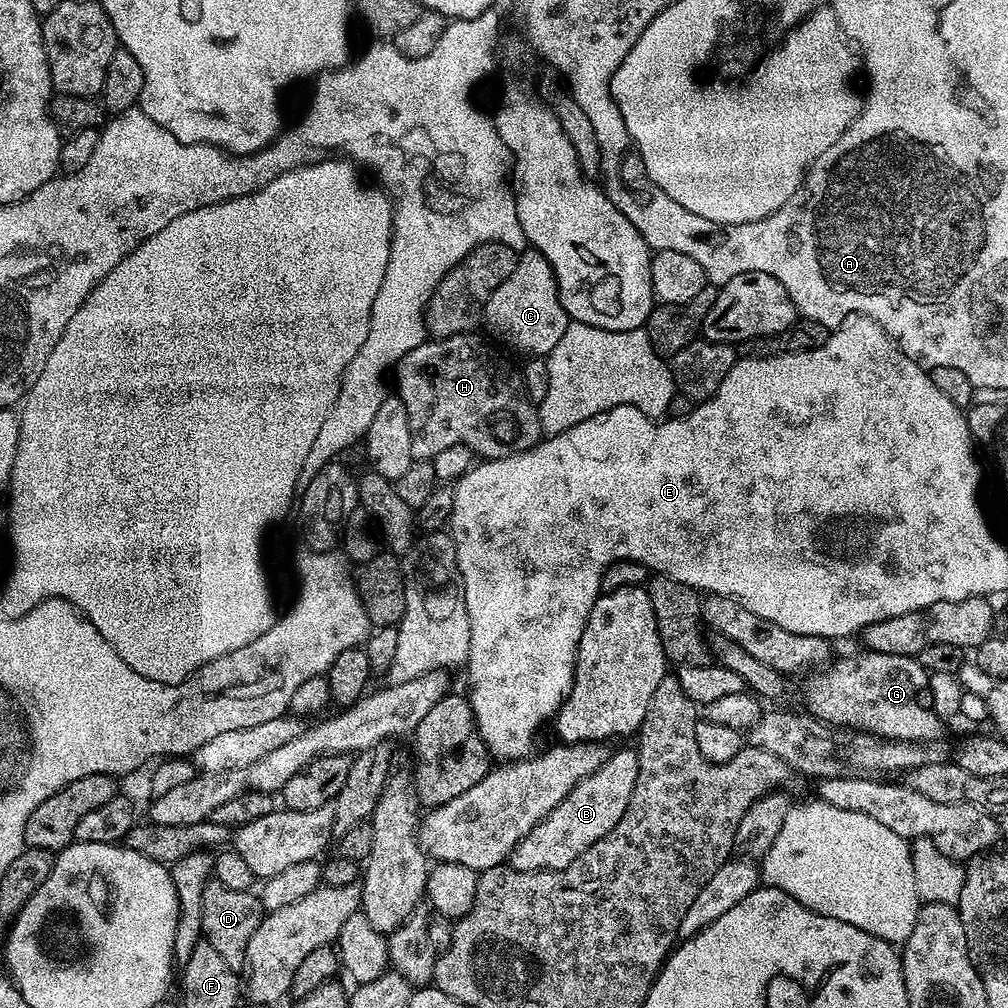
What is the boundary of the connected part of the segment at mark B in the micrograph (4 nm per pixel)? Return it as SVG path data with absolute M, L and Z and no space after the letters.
M613 751L598 771L578 782L578 786L574 786L574 790L570 790L570 794L566 794L566 798L562 798L562 802L558 802L558 806L554 806L554 810L550 810L550 814L546 814L546 818L542 818L542 822L538 822L534 830L530 830L530 834L526 834L526 838L522 838L518 846L514 846L510 867L523 872L553 872L570 866L570 862L574 862L578 854L594 846L598 838L610 834L618 818L626 814L626 806L630 802L630 794L634 794L639 769L635 751Z

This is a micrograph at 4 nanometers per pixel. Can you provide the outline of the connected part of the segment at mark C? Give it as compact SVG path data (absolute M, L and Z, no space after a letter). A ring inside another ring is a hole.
M528 250L517 259L510 278L490 294L482 320L498 339L525 352L525 357L547 358L552 353L562 334L566 334L570 318L560 301L554 270L541 252Z

